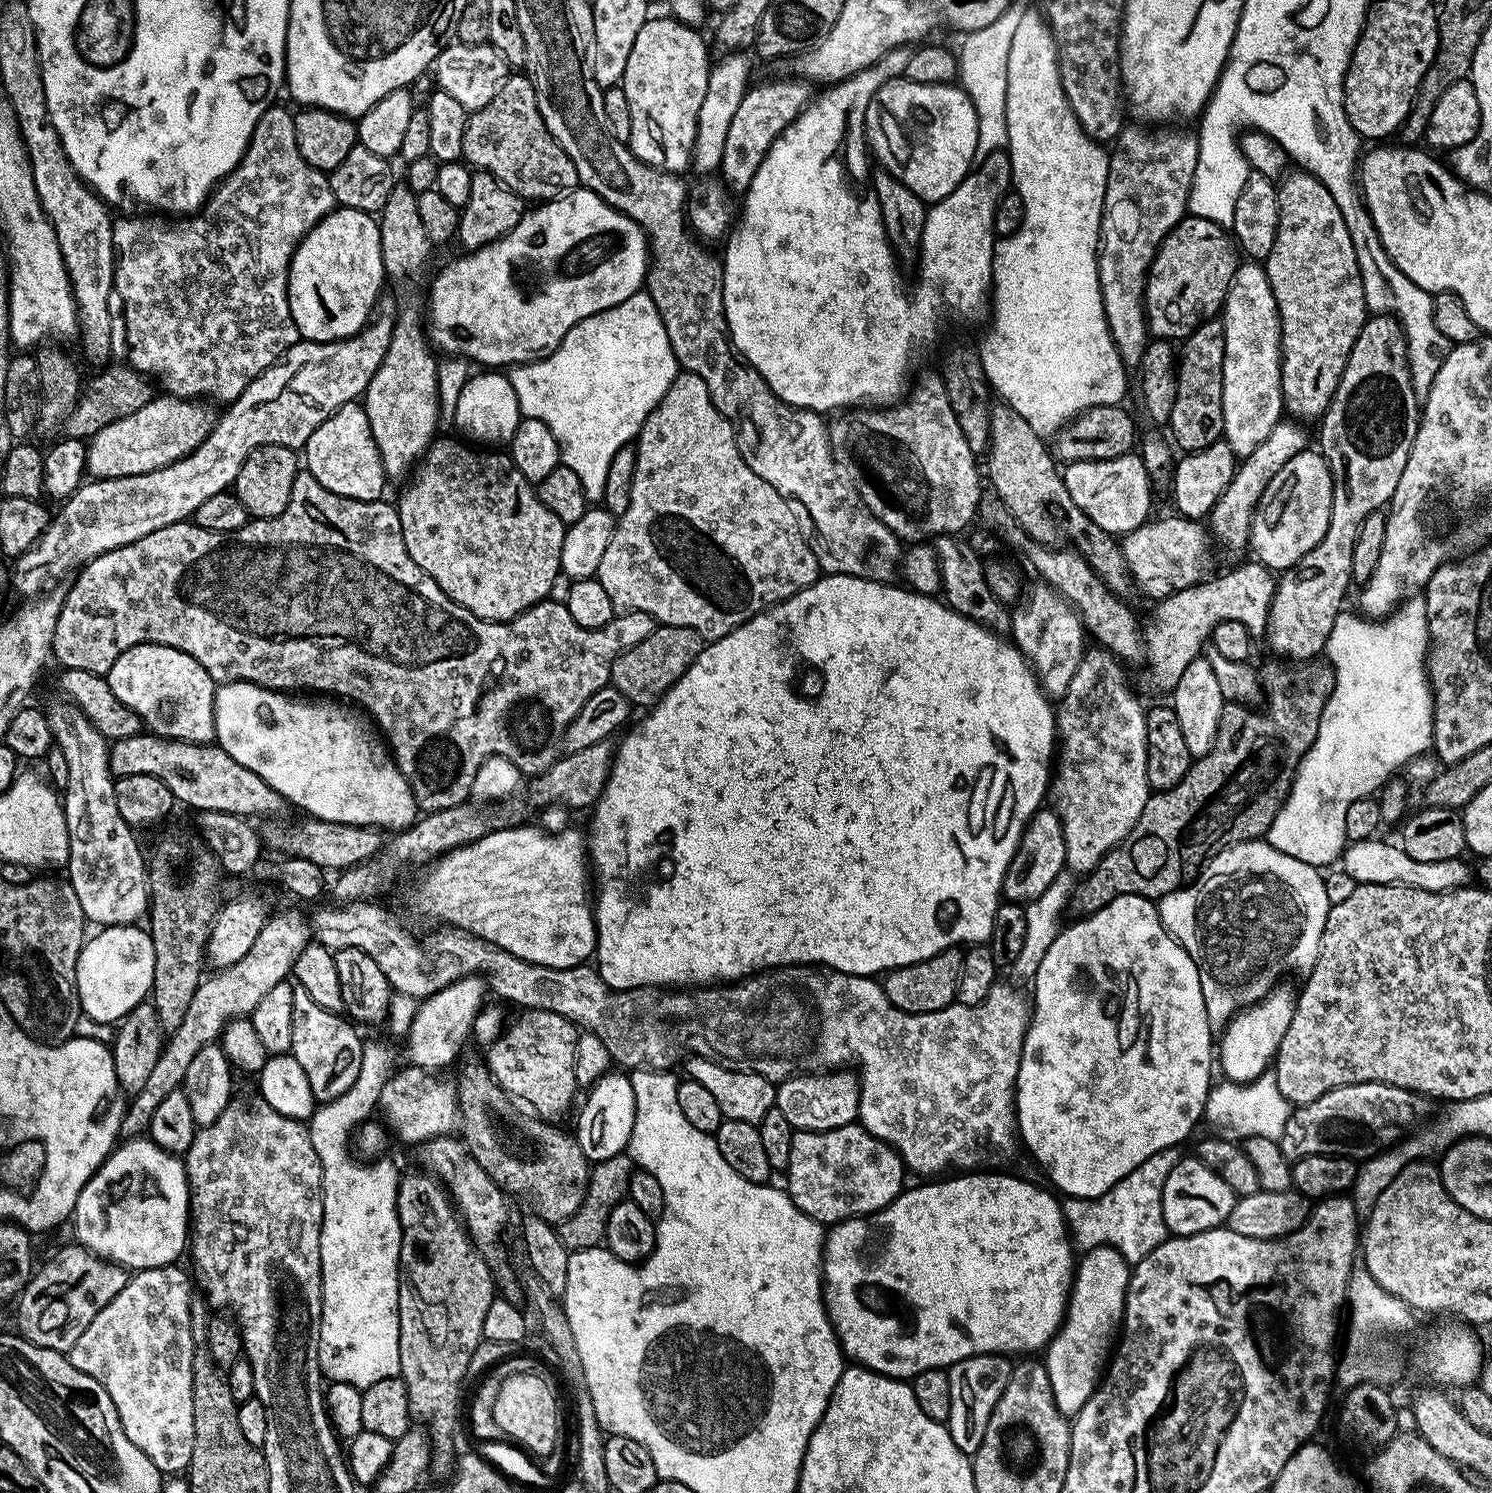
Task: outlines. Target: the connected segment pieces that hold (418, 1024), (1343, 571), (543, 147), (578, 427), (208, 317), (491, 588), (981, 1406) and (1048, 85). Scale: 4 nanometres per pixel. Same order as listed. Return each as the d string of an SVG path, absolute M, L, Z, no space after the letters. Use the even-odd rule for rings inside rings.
M477 974L463 976L458 982L438 990L438 994L425 996L417 1007L410 1030L406 1033L407 1063L429 1070L440 1070L438 1068L454 1063L456 1055L463 1050L464 1043L469 1043L476 1015L486 1004L484 988L486 992L485 977Z
M1376 314L1365 319L1342 370L1342 378L1338 382L1334 398L1319 421L1318 448L1332 475L1330 526L1326 526L1322 542L1318 542L1318 546L1314 546L1310 554L1303 556L1293 568L1283 569L1279 573L1266 629L1266 641L1268 640L1268 648L1273 657L1289 662L1310 660L1319 657L1327 649L1330 630L1334 630L1334 622L1345 607L1344 595L1352 584L1350 562L1354 559L1354 542L1358 540L1358 530L1370 514L1379 512L1392 503L1394 490L1398 490L1398 482L1402 482L1402 470L1406 470L1406 458L1410 458L1414 438L1420 429L1421 411L1421 401L1412 389L1412 375L1408 369L1408 343L1400 321L1387 314Z
M509 75L502 90L498 90L498 94L494 94L494 98L486 102L486 106L482 106L477 112L469 115L466 130L462 134L462 160L473 169L490 173L492 177L501 184L505 184L512 192L518 193L525 201L555 200L571 193L580 184L578 170L574 170L574 162L570 162L566 150L562 150L562 146L558 146L550 130L546 130L546 122L538 110L538 98L534 86L528 81L527 75L519 75Z
M641 290L626 298L626 302L618 302L618 306L578 322L550 355L509 367L506 375L510 386L514 386L514 394L518 394L521 417L541 420L550 426L554 438L560 443L561 461L578 474L588 501L600 502L604 499L606 474L610 474L614 454L639 436L644 419L662 402L677 371L674 350L670 338L666 338L666 326L658 314L658 306L654 306L647 291Z
M279 106L265 110L250 138L248 149L244 151L240 165L212 189L212 195L199 212L191 218L181 219L184 221L180 224L180 232L168 232L168 228L164 224L120 224L120 222L116 222L112 225L112 242L118 253L114 292L119 303L120 300L124 303L124 340L128 343L126 360L132 367L145 374L157 372L164 379L163 391L169 396L211 398L213 401L224 400L224 402L236 400L256 378L276 363L292 344L301 339L300 331L296 329L296 323L290 314L290 302L288 301L290 262L305 234L321 218L333 211L337 207L337 202L334 198L334 190L330 190L327 175L319 172L317 168L311 168L306 162L306 158L302 158L298 154L298 142L294 138L292 118L291 111L287 112L286 109L279 108Z
M437 438L432 441L428 451L424 453L422 463L415 473L415 476L417 475L416 481L401 494L400 504L398 503L400 521L402 522L402 538L406 542L406 550L410 554L410 558L414 558L414 562L422 570L426 570L426 574L430 574L430 578L434 578L434 582L438 582L440 589L454 602L458 602L466 610L470 610L479 620L507 622L527 608L534 607L539 600L547 600L551 597L554 578L558 578L562 574L560 559L562 558L562 542L566 525L554 514L550 514L550 510L546 510L546 506L542 506L542 502L536 497L533 481L527 480L522 474L522 470L518 470L518 466L507 451L481 450L479 447L476 447L477 449L467 448L463 444L465 441L460 440Z
M987 1352L981 1356L971 1356L959 1360L947 1369L950 1378L950 1418L948 1433L954 1438L954 1446L969 1456L975 1456L978 1446L982 1446L982 1434L986 1434L986 1422L990 1422L990 1414L994 1406L998 1406L998 1398L1002 1398L1002 1390L1006 1390L1006 1382L1014 1367L1007 1355Z
M1030 8L1024 13L1012 39L1010 53L1008 53L1008 86L1006 86L1006 126L1007 140L1006 151L1011 158L1011 172L1013 189L1019 194L1024 204L1024 216L1018 230L1009 236L999 237L996 247L992 250L992 290L990 293L990 316L992 312L992 325L984 336L984 341L978 344L980 361L989 385L1003 403L1008 404L1040 436L1045 438L1055 437L1064 425L1087 411L1088 408L1106 406L1107 404L1119 405L1128 392L1128 380L1124 376L1112 377L1122 368L1119 361L1120 355L1112 341L1112 335L1106 322L1106 310L1102 306L1102 290L1098 282L1098 262L1096 254L1100 247L1100 222L1102 206L1105 202L1106 178L1109 177L1109 151L1099 142L1092 140L1085 133L1084 127L1078 122L1073 108L1062 90L1061 72L1057 58L1056 39L1049 30L1046 19L1039 9Z

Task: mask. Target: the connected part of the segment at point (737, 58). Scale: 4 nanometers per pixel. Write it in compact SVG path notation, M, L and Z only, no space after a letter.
M724 54L721 60L711 65L708 81L706 82L706 94L702 98L702 107L698 110L698 130L694 138L694 150L692 151L693 169L697 168L700 174L712 174L717 171L722 162L722 150L726 146L726 134L730 130L730 122L738 105L748 92L750 79L748 80L748 60L744 54Z

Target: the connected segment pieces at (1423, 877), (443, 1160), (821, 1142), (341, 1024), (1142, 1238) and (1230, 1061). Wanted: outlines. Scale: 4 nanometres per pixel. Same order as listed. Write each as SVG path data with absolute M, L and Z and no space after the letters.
M1381 838L1358 840L1349 843L1342 853L1344 872L1356 884L1406 884L1410 888L1421 888L1431 892L1449 892L1469 883L1468 868L1463 859L1446 862L1414 862L1410 854L1399 843L1387 844Z
M446 1135L438 1136L423 1143L418 1149L421 1164L431 1175L435 1176L445 1188L456 1205L458 1213L468 1231L468 1236L476 1249L482 1254L483 1260L492 1268L493 1279L501 1290L503 1299L512 1303L521 1301L522 1290L514 1280L512 1266L508 1263L508 1252L500 1241L502 1228L508 1220L508 1202L504 1190L490 1178L476 1159L469 1154L464 1143L457 1137Z
M859 1122L825 1132L796 1132L790 1146L787 1176L786 1191L798 1210L825 1226L880 1212L906 1188L903 1158L891 1144L874 1138Z
M294 987L294 1034L290 1054L298 1066L302 1066L310 1081L310 1090L318 1102L340 1098L357 1081L365 1041L360 1040L355 1030L341 1013L322 1010L322 1006L318 1006L306 990Z
M1179 1147L1167 1148L1142 1162L1126 1178L1122 1178L1106 1194L1095 1196L1092 1200L1078 1200L1068 1198L1063 1201L1064 1221L1068 1224L1070 1239L1077 1249L1087 1250L1089 1248L1107 1248L1115 1246L1124 1255L1124 1260L1135 1266L1146 1258L1159 1246L1162 1241L1169 1239L1170 1233L1166 1222L1162 1218L1162 1186L1166 1186L1166 1178L1170 1170L1182 1159L1182 1152Z
M1288 988L1273 989L1262 1001L1243 1008L1222 1030L1218 1040L1218 1068L1227 1079L1244 1083L1267 1071L1273 1063L1278 1046L1290 1026L1290 1018L1296 1009L1297 993Z

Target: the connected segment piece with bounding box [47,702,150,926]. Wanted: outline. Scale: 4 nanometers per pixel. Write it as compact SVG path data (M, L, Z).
M63 702L64 704L56 704L52 708L52 712L47 713L50 722L50 730L55 747L62 750L62 754L66 757L66 786L62 789L62 801L65 810L66 827L69 831L69 860L66 865L66 879L68 883L74 886L74 894L78 894L78 903L82 905L85 921L96 923L96 926L107 926L109 924L135 924L139 925L149 915L150 897L149 897L149 869L146 867L146 852L140 849L140 844L136 841L137 833L132 825L126 822L126 818L122 818L122 814L118 814L118 798L114 794L114 786L116 780L110 770L110 754L108 749L110 742L96 727L85 718L82 710L71 702Z

